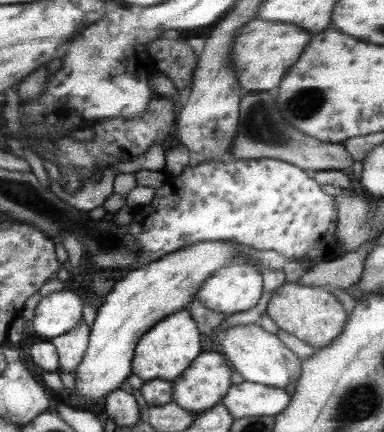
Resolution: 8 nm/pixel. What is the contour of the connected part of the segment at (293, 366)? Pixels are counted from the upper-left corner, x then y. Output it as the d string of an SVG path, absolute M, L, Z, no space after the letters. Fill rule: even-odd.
M259 323L238 325L227 329L218 343L220 343L218 351L227 357L232 367L236 367L236 371L246 381L270 387L286 388L290 381L299 381L298 377L303 373L295 352L291 348L284 347L283 341L262 329Z

